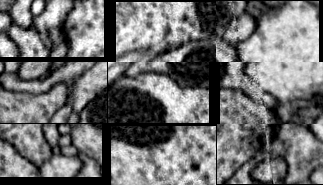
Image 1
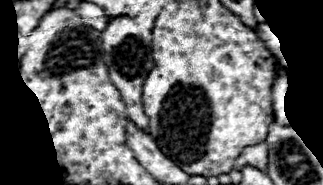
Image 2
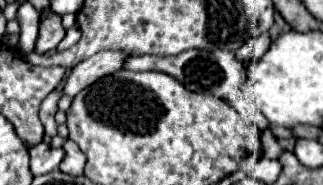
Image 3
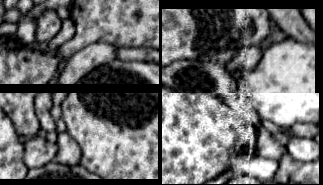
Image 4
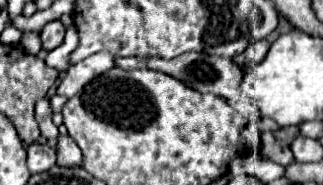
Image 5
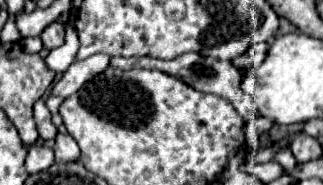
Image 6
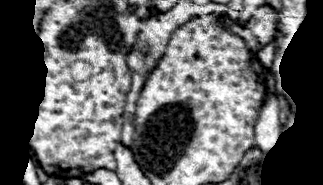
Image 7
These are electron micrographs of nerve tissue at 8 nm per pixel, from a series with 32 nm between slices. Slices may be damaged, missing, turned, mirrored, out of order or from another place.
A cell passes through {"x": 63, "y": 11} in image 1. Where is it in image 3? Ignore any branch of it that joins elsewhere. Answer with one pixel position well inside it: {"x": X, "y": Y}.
{"x": 71, "y": 3}

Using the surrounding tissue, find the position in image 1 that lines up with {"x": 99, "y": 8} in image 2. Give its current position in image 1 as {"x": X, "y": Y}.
{"x": 246, "y": 37}

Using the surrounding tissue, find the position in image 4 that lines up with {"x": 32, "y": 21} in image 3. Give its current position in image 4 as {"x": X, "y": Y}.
{"x": 29, "y": 13}

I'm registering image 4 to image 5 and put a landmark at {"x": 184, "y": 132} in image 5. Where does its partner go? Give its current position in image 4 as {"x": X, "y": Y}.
{"x": 181, "y": 131}

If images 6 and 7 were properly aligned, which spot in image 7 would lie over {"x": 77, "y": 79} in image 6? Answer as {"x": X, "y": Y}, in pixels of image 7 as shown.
{"x": 136, "y": 175}

